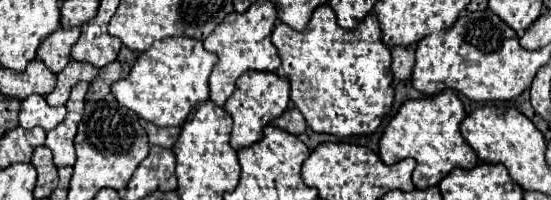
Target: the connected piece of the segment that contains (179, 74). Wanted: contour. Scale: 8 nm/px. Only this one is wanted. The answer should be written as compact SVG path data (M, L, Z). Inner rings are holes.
M175 36L155 42L149 52L139 54L129 76L111 86L117 102L139 118L155 126L183 126L191 108L209 98L209 74L215 66L215 54L203 48L201 40Z

